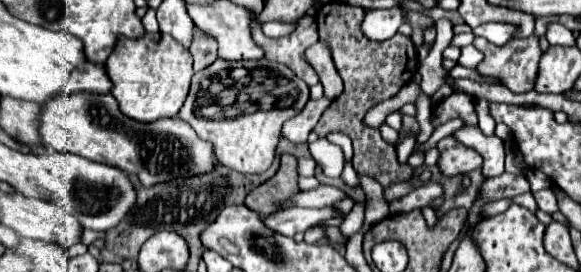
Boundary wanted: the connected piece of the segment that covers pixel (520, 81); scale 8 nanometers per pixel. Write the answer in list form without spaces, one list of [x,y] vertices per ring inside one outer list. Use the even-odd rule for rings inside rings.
[[[532,35],[528,39],[510,39],[502,47],[490,45],[486,39],[476,37],[474,45],[484,53],[484,61],[478,65],[478,71],[482,75],[498,79],[500,85],[508,87],[514,93],[526,93],[526,91],[534,89],[534,79],[536,79],[536,73],[538,73],[538,61],[540,61],[540,55],[542,55],[536,35]]]

